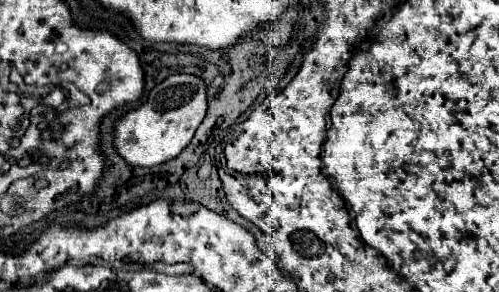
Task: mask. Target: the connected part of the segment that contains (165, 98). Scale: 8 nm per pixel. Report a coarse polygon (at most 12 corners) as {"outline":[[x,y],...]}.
{"outline":[[174,73],[116,123],[138,167],[174,159],[208,111],[204,79]]}

